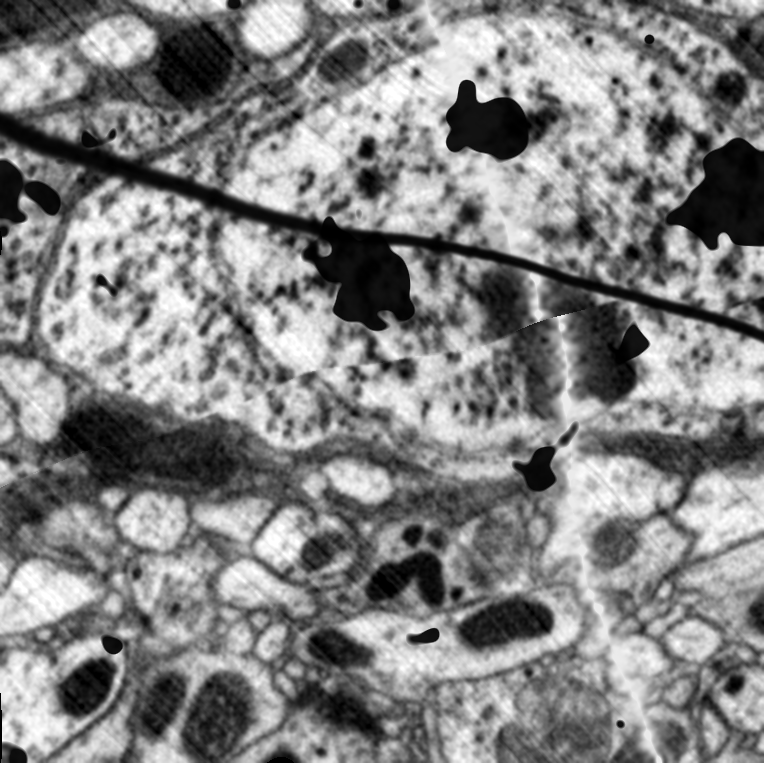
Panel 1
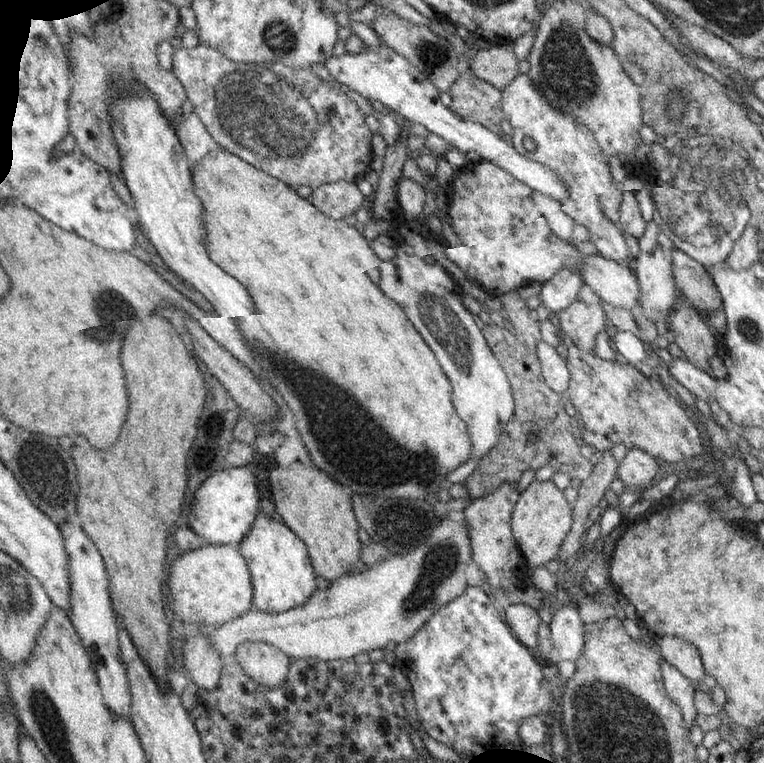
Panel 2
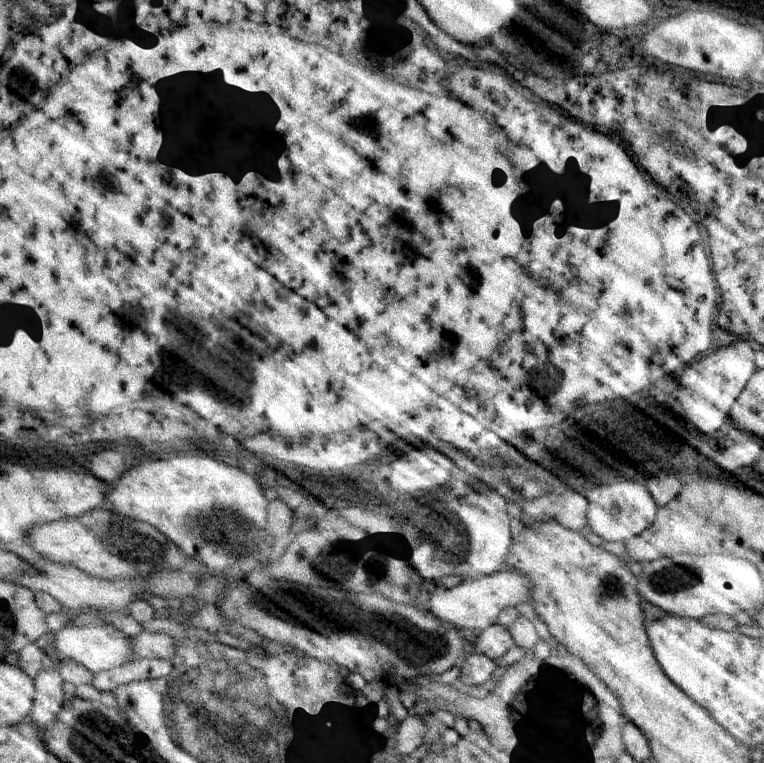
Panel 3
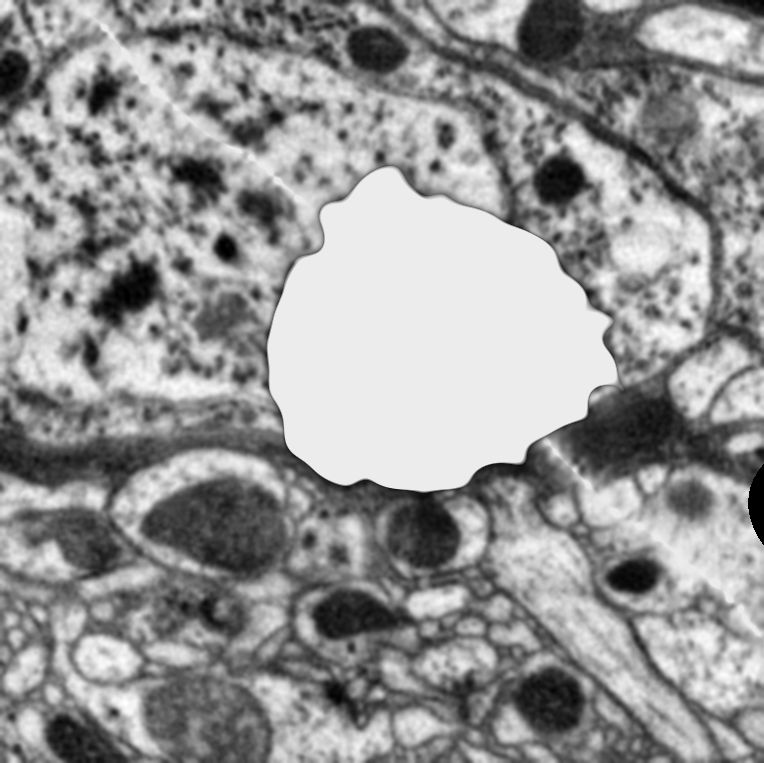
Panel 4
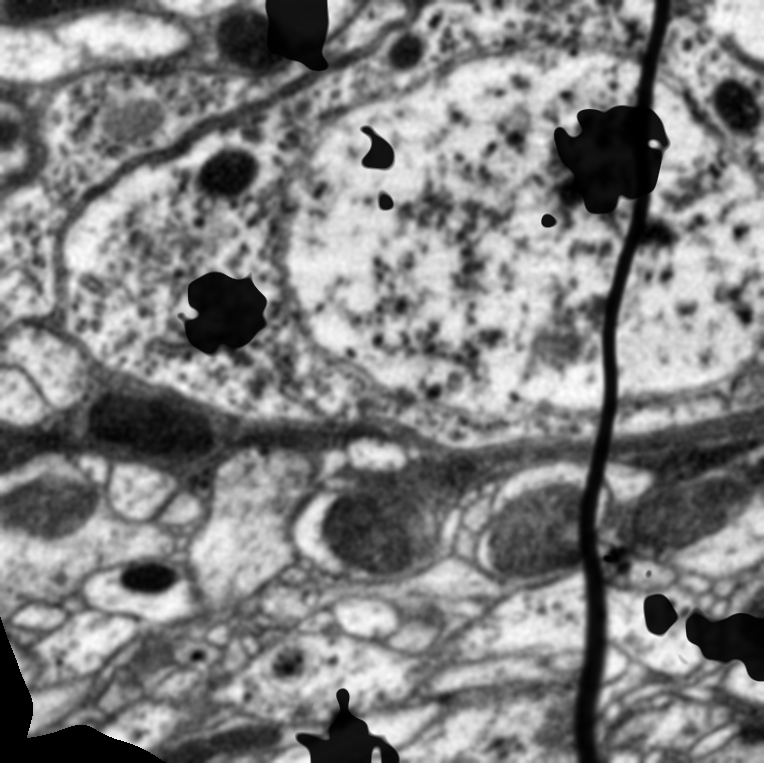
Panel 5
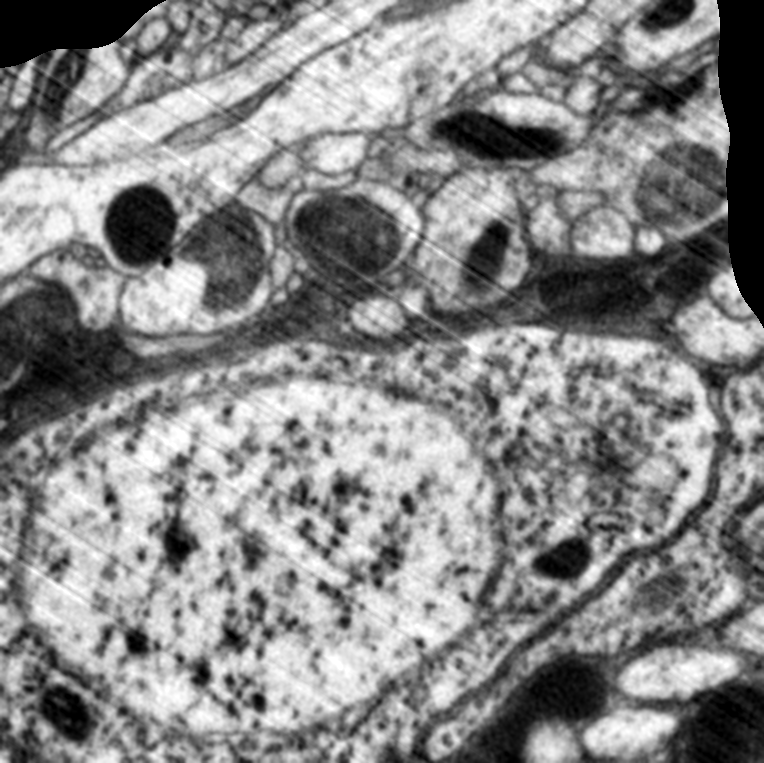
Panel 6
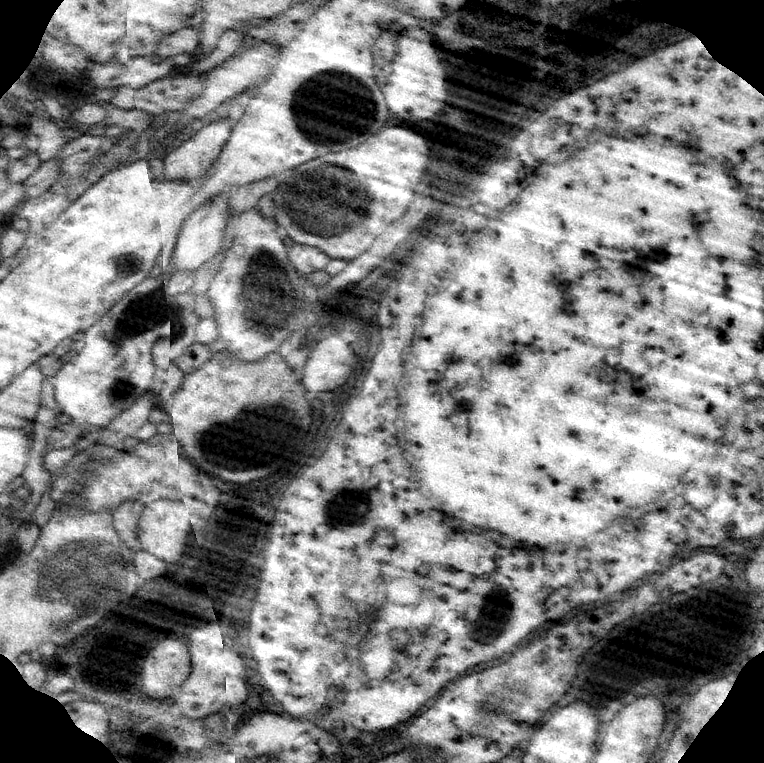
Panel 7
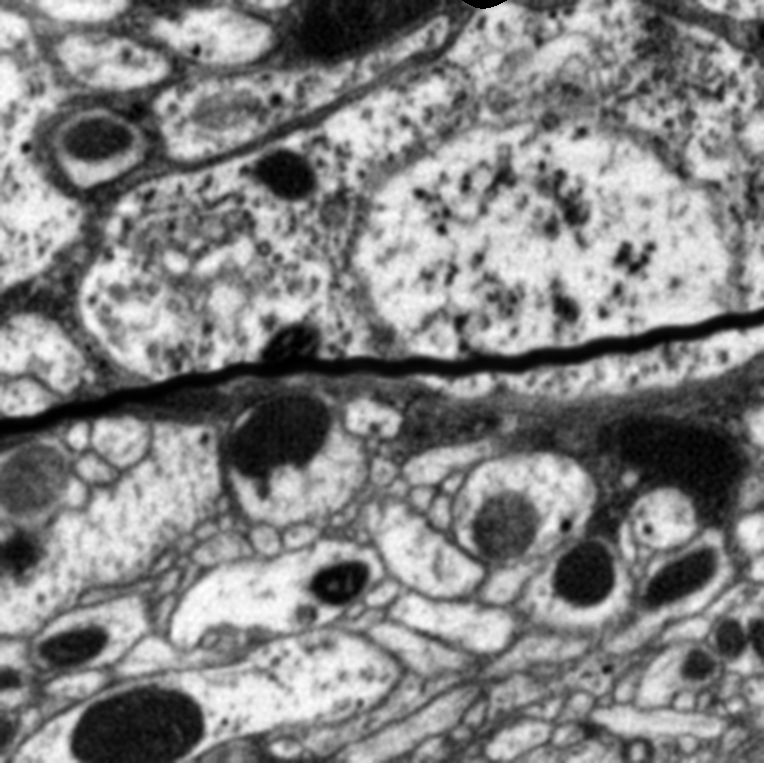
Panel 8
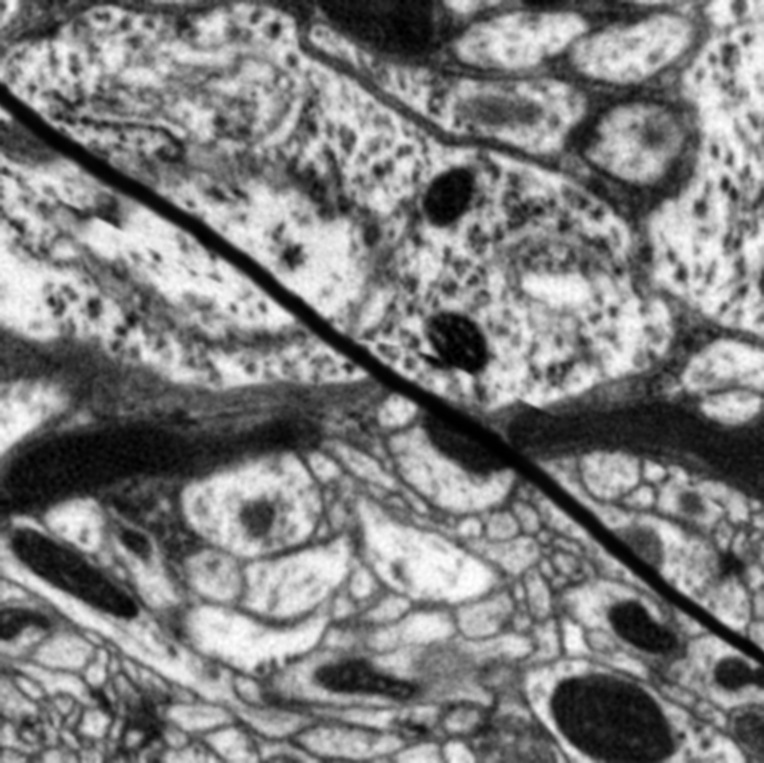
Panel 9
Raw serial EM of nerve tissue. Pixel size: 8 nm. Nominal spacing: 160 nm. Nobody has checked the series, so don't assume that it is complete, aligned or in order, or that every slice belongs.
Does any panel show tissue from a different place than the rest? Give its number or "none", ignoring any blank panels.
2

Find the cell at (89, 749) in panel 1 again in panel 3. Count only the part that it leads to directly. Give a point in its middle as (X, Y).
(589, 600)

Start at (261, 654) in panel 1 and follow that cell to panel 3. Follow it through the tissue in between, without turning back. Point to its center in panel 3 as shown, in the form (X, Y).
(495, 640)

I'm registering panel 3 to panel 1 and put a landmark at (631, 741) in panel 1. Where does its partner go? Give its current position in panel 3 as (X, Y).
(140, 725)

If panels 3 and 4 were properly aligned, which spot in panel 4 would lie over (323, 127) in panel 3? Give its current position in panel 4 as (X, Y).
(322, 130)

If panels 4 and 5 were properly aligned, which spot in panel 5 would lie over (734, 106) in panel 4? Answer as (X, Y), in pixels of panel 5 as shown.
(43, 112)

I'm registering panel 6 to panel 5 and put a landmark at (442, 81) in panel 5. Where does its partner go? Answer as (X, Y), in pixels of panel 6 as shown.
(397, 687)

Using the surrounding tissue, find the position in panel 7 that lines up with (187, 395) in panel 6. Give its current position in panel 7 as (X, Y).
(469, 218)

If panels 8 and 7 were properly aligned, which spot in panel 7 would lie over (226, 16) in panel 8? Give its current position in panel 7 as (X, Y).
(598, 736)

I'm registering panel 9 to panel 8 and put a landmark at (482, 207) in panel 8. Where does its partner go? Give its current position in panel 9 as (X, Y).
(294, 228)

